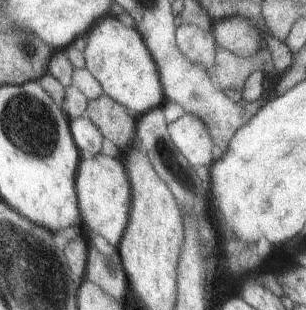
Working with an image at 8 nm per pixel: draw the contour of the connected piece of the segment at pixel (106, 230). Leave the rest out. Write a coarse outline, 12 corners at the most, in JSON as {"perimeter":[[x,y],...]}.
{"perimeter":[[83,158],[83,226],[117,248],[131,188],[117,158]]}

